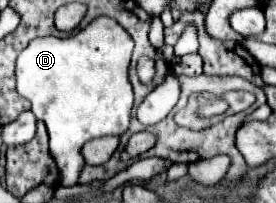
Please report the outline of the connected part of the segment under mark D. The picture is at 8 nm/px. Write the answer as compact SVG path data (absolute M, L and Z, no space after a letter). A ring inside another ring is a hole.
M98 17L88 27L80 29L72 37L38 37L34 39L16 61L16 79L18 93L26 97L32 105L34 115L44 121L50 137L50 153L56 159L56 153L62 163L58 163L60 185L72 187L78 183L78 177L84 167L82 147L94 137L104 135L122 135L130 127L130 111L134 105L132 85L128 81L128 63L134 49L134 41L128 31L110 17Z

